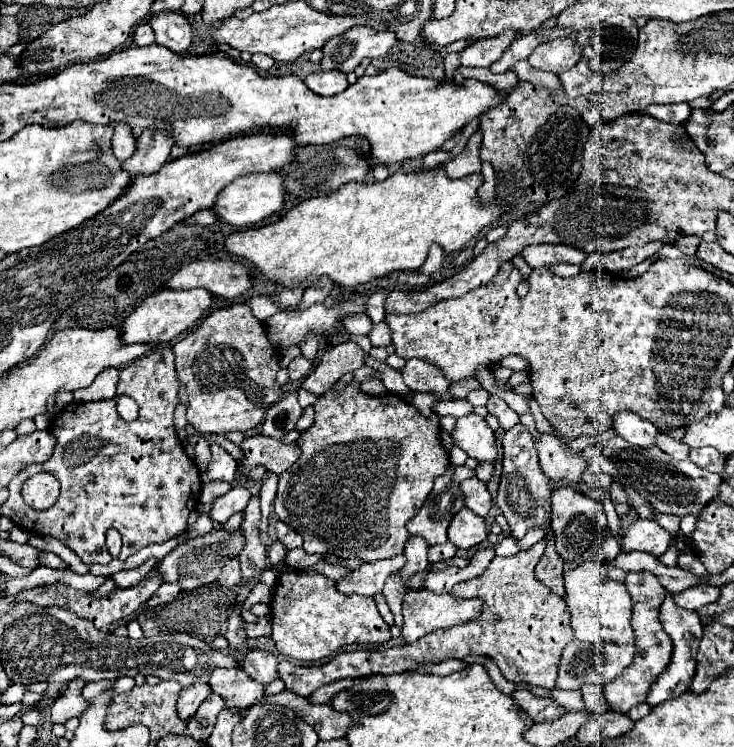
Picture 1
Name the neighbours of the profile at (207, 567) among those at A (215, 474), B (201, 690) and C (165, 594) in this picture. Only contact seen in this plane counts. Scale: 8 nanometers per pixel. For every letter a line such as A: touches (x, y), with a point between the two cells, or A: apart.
A: apart
B: apart
C: touches (175, 582)

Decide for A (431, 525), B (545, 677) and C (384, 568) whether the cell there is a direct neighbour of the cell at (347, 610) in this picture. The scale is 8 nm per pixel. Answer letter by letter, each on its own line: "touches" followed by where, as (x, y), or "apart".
A: apart
B: touches (307, 663)
C: touches (351, 593)

